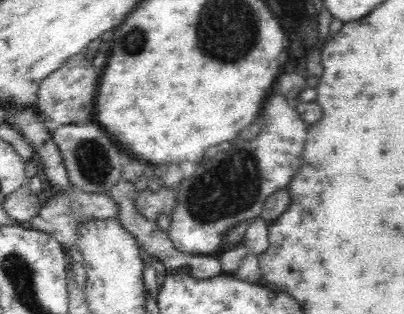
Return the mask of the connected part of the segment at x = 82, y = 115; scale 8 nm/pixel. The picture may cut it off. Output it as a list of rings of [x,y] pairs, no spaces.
[[[85,53],[67,58],[61,67],[41,81],[36,93],[38,111],[47,117],[52,127],[67,124],[85,125],[94,122],[97,77],[99,73],[95,65],[85,57]]]

